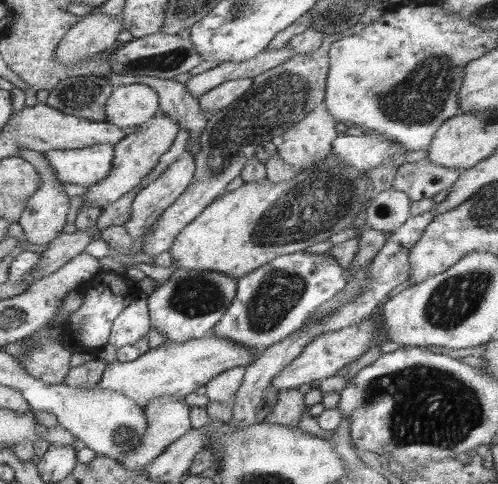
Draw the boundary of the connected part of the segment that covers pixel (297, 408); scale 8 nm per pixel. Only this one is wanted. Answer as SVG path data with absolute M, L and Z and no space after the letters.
M288 389L278 393L276 404L265 420L271 423L282 423L284 426L298 426L305 409L304 395L297 389Z

